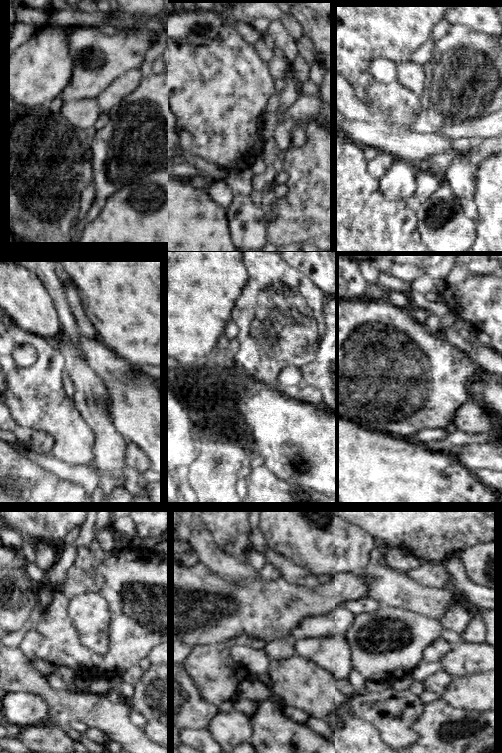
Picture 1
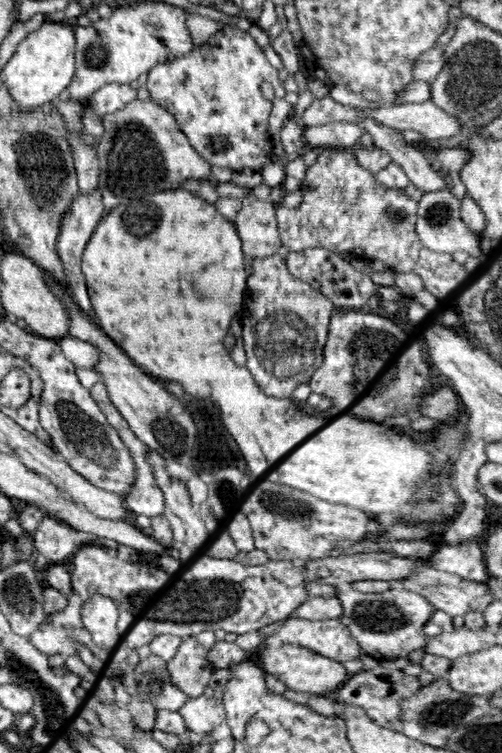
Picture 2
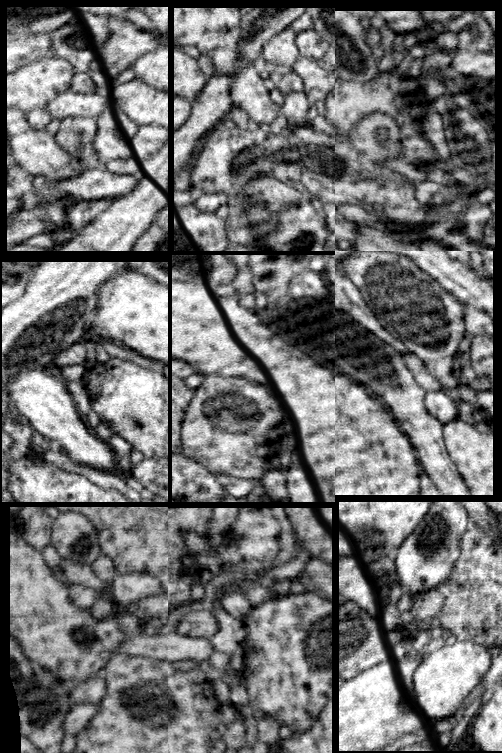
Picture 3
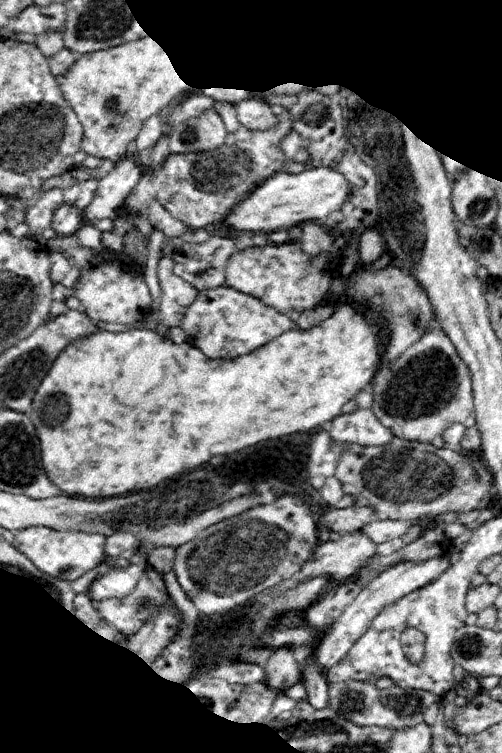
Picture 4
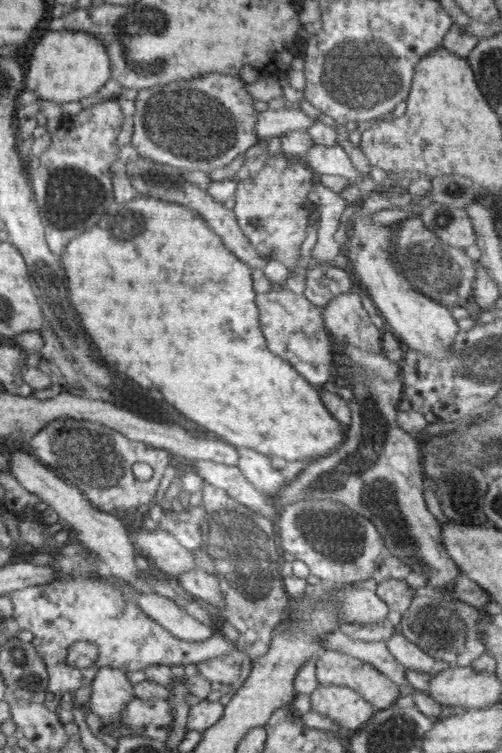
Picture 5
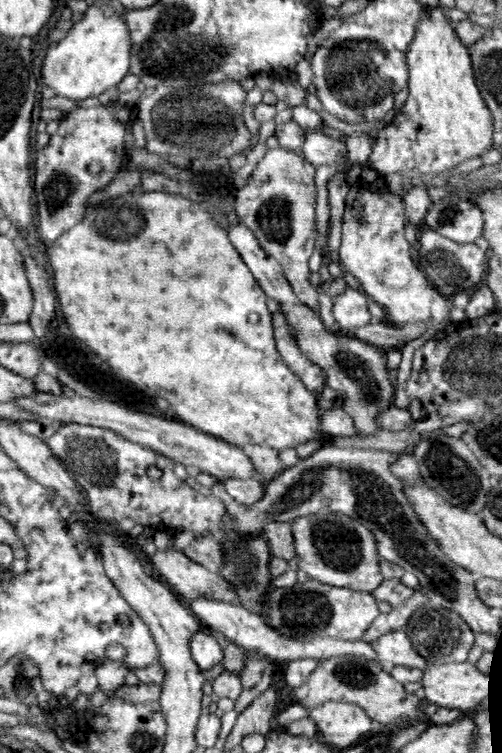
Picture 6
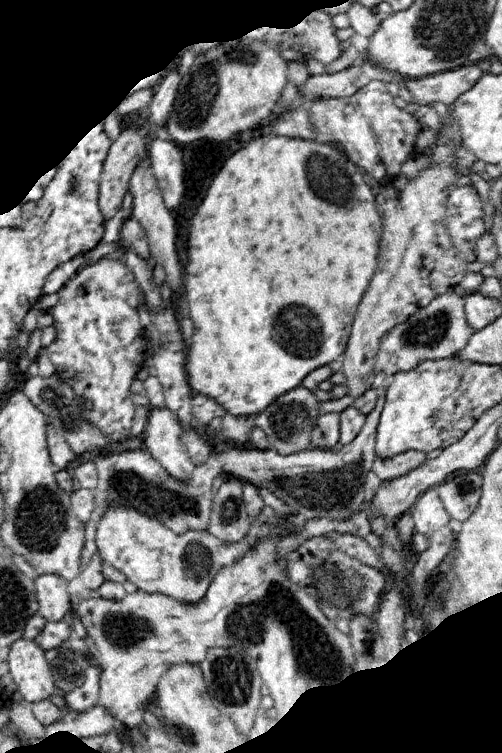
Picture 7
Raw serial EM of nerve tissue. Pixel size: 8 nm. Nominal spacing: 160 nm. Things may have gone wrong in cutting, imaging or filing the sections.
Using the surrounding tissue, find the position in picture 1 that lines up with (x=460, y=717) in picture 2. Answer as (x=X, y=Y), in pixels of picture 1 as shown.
(x=456, y=737)

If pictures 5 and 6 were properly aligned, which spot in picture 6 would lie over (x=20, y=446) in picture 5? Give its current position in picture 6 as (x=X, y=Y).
(x=17, y=439)

